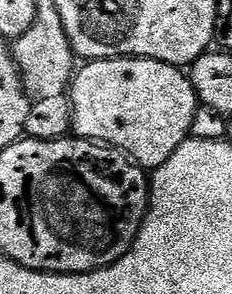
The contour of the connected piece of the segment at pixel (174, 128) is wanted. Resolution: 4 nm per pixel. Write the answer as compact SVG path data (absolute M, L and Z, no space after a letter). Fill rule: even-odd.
M133 57L96 59L82 66L77 68L76 74L73 76L68 88L70 107L74 110L74 126L72 131L77 138L85 139L99 145L105 145L107 148L129 157L143 169L157 169L164 166L168 161L168 157L172 157L172 153L176 153L176 149L180 149L180 145L191 138L194 130L194 118L199 113L200 104L198 102L198 94L194 91L193 85L190 84L189 74L183 68L173 67L171 63L161 63L155 59L136 59Z

